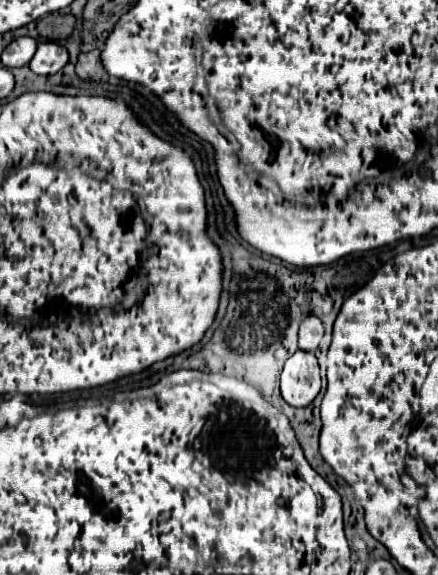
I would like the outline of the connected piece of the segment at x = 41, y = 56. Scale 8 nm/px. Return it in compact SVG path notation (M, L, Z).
M46 41L46 43L38 43L38 51L30 61L30 69L36 75L56 75L66 63L68 63L66 47Z

